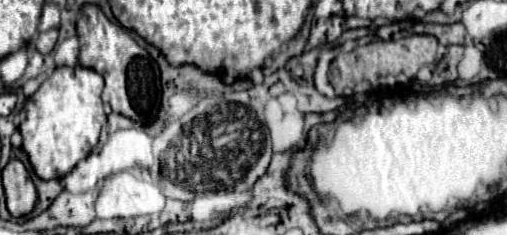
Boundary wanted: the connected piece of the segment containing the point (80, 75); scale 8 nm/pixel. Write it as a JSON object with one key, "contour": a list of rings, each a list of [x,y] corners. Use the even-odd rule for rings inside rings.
{"contour":[[[80,65],[58,67],[30,97],[30,103],[24,105],[18,129],[24,139],[22,147],[40,179],[64,177],[97,145],[102,123],[106,121],[100,99],[102,87],[104,79],[94,69]]]}

